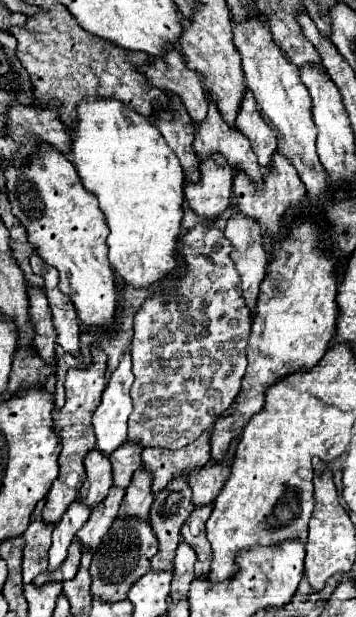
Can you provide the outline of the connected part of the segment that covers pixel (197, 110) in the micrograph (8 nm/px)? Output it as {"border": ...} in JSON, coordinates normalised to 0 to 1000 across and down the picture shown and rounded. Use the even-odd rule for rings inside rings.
{"border":[[[494,78],[466,81],[455,94],[433,94],[433,100],[404,110],[421,139],[455,143],[478,152],[494,152],[539,198],[573,198],[584,182],[584,149],[573,143],[573,126],[562,117],[522,110],[511,84]]]}

